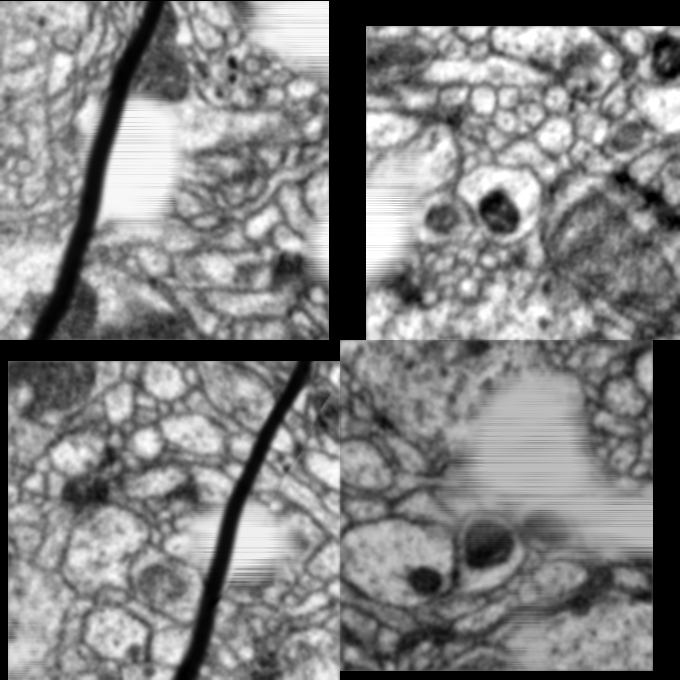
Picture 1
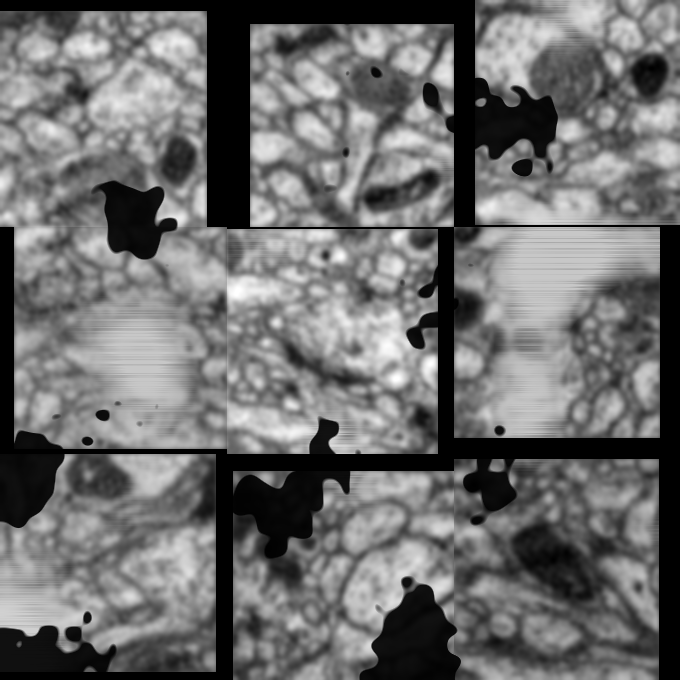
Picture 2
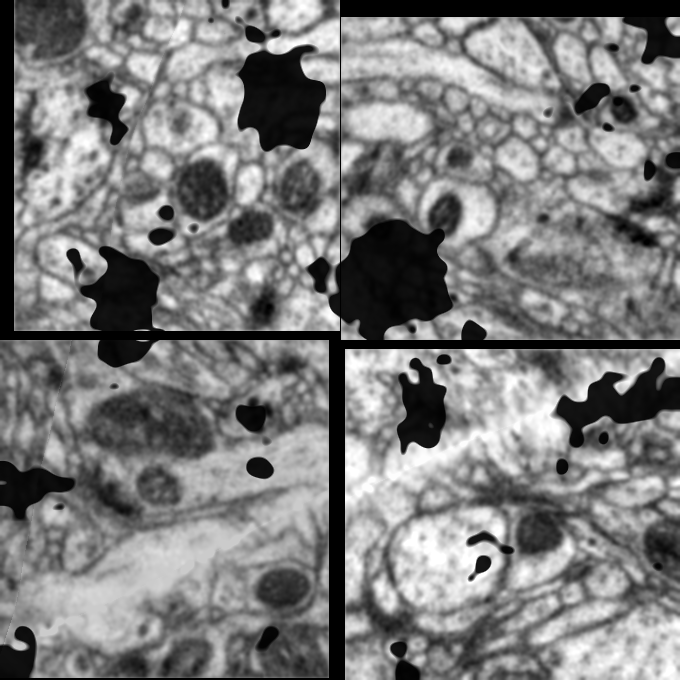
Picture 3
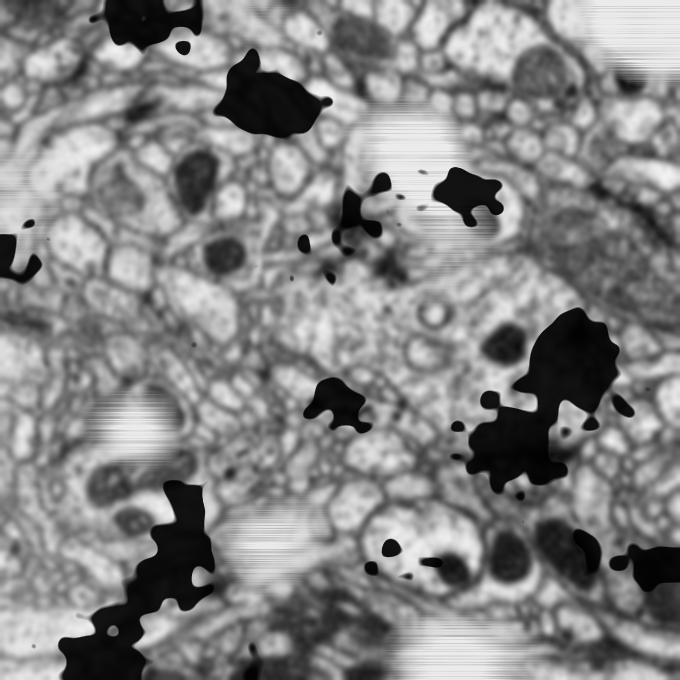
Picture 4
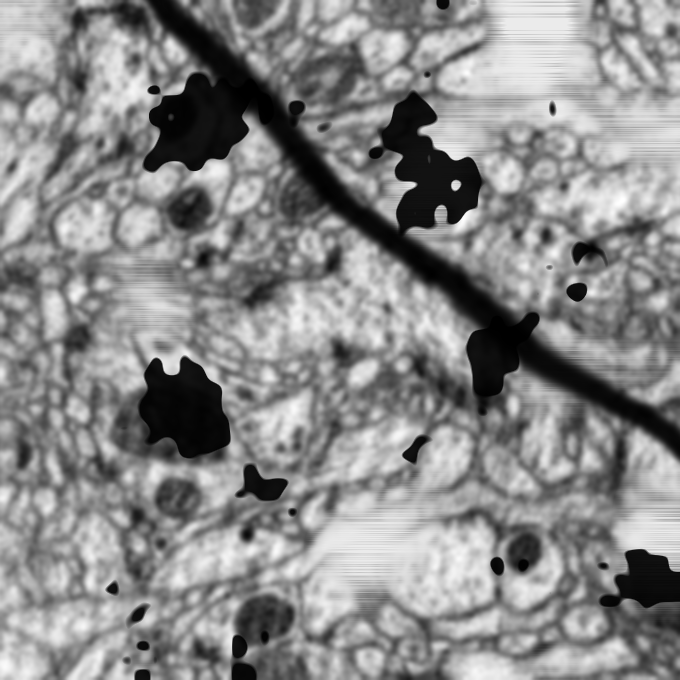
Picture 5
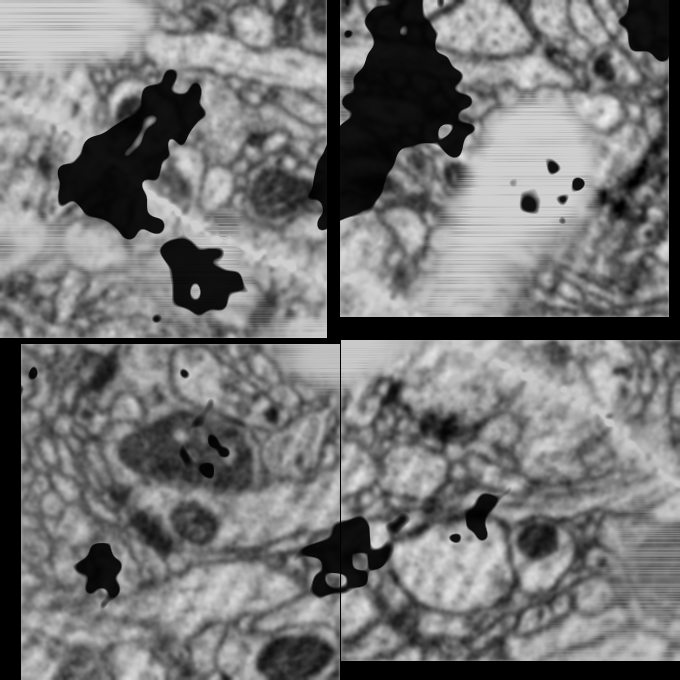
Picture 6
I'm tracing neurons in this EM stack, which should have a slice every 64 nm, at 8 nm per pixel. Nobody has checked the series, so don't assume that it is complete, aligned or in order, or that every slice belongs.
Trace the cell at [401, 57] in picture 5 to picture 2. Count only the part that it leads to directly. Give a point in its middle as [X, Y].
[415, 61]

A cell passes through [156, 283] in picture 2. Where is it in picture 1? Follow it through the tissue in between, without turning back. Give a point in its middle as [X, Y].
[179, 647]

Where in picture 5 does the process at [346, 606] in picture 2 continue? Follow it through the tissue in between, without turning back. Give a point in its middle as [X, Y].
[430, 570]

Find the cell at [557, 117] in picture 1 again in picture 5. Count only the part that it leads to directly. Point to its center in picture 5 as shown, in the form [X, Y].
[507, 174]

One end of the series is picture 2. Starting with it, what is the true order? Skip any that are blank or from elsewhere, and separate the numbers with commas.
2, 4, 1, 3, 6, 5

